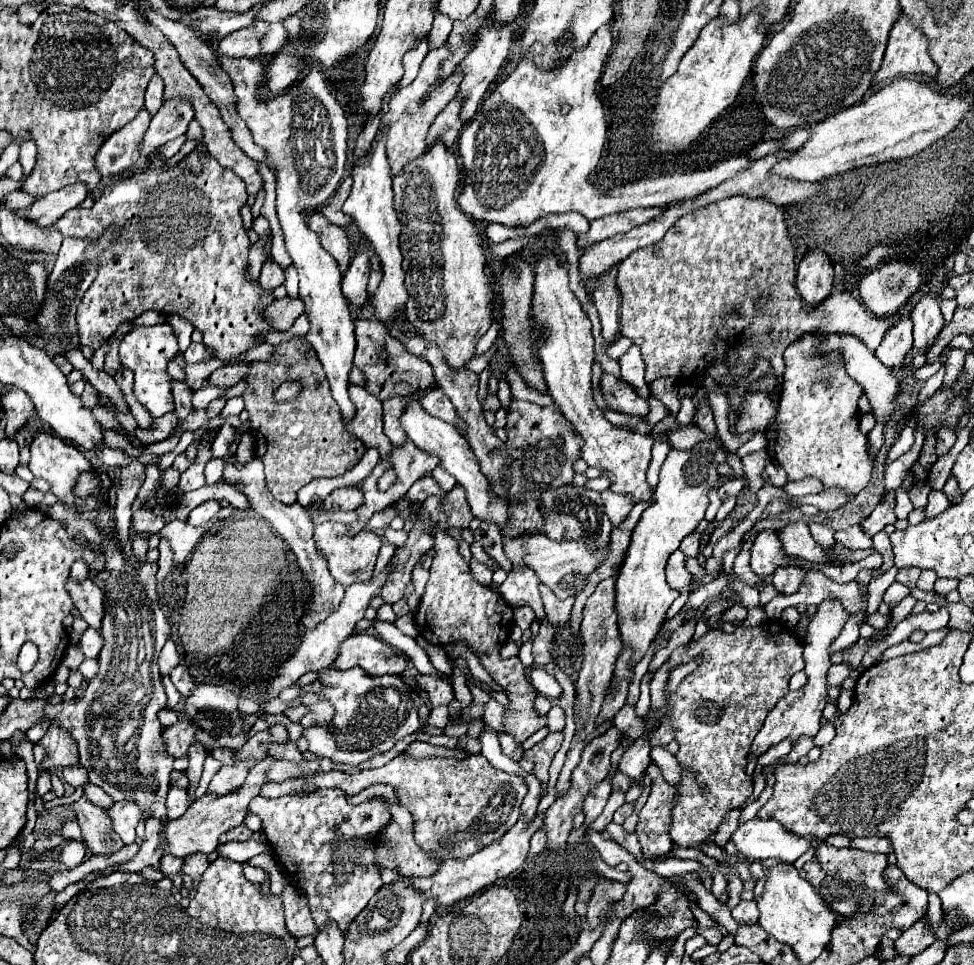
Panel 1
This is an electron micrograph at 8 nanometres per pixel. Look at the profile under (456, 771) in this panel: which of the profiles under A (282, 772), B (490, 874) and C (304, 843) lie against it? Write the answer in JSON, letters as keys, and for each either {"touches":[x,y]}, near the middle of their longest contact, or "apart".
{"A":{"touches":[293,777]},"B":{"touches":[485,844]},"C":{"touches":[335,786]}}

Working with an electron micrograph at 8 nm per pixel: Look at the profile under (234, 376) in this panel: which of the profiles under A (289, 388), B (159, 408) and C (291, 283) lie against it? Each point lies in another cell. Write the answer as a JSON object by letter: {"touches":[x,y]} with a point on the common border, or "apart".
{"A":"apart","B":"apart","C":"apart"}

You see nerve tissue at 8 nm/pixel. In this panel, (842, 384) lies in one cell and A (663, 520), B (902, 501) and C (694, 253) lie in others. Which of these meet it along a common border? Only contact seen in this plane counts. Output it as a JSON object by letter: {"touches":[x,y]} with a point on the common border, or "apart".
{"A":"apart","B":"apart","C":{"touches":[792,342]}}

